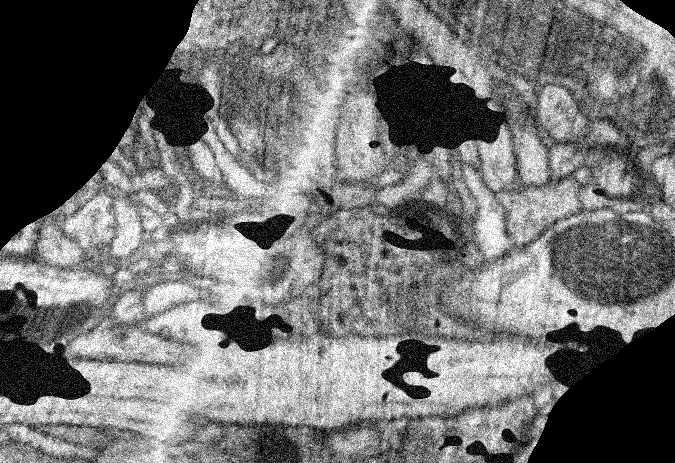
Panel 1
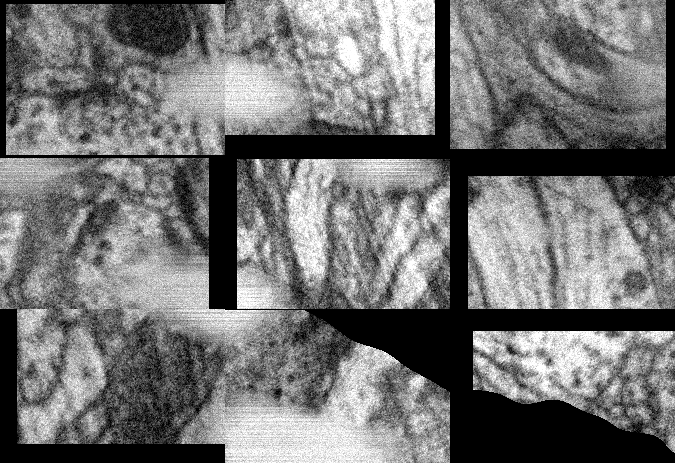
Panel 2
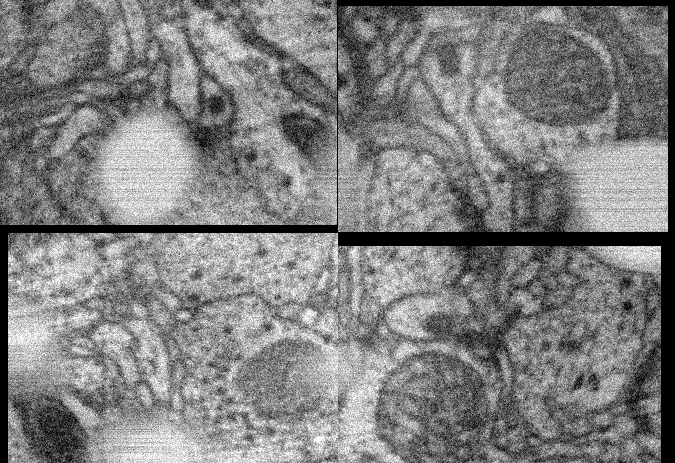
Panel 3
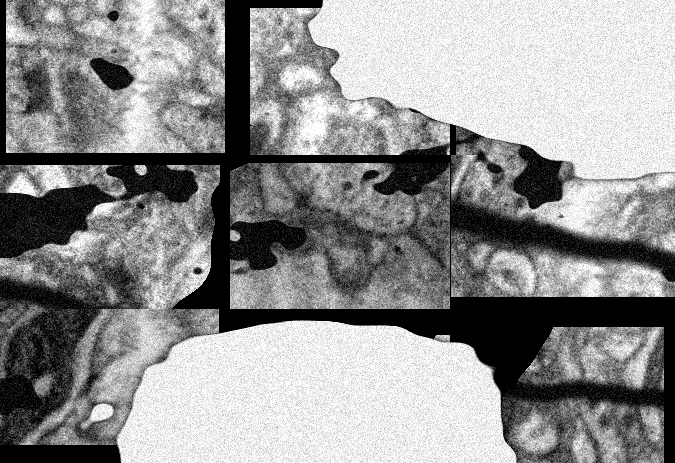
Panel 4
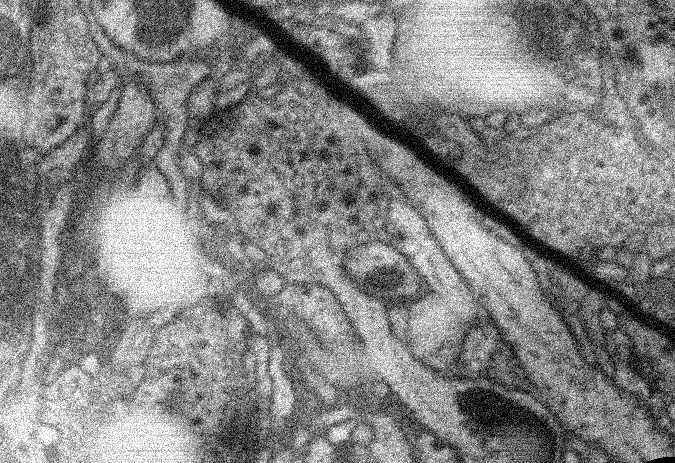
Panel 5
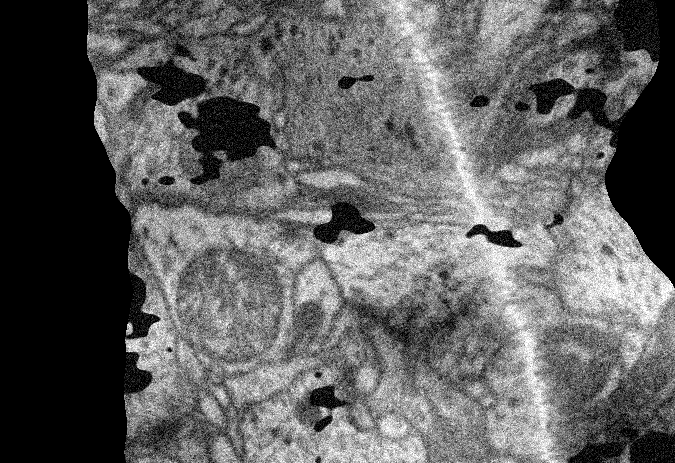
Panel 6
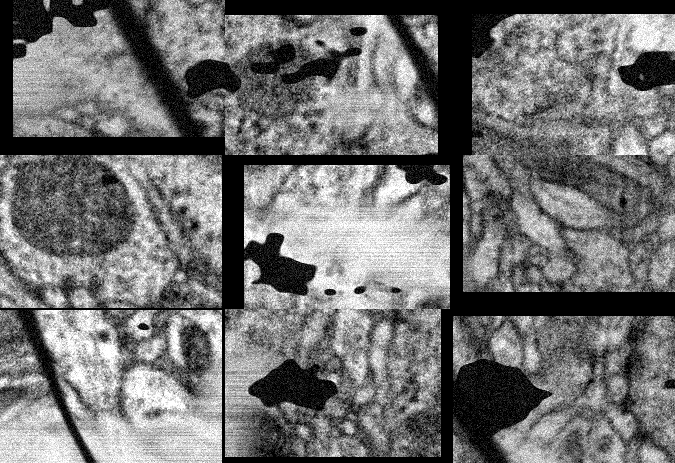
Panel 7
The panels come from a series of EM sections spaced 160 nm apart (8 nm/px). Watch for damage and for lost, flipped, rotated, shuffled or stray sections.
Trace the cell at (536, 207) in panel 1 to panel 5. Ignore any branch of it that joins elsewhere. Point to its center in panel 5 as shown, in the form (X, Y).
(171, 83)

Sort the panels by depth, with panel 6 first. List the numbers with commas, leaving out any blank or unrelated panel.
6, 3, 7, 4, 5, 1, 2

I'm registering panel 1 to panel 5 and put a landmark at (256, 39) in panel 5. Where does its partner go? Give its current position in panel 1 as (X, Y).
(515, 329)

